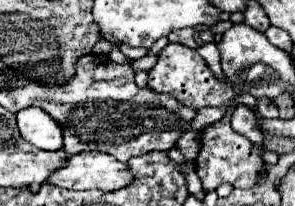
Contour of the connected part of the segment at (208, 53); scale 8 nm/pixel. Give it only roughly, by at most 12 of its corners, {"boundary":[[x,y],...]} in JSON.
{"boundary":[[215,42],[198,45],[197,52],[216,78],[229,82],[221,69]]}

